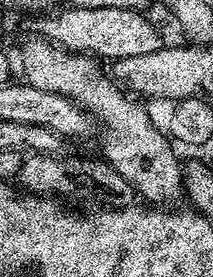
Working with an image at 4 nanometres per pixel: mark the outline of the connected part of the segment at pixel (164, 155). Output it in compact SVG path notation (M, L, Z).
M40 36L28 41L22 48L23 78L27 85L44 92L56 92L77 103L91 117L99 120L112 132L106 138L106 149L101 157L109 163L126 184L150 204L171 207L181 200L182 166L173 150L171 139L154 128L141 101L125 94L111 77L104 76L101 63L89 54L57 47Z

